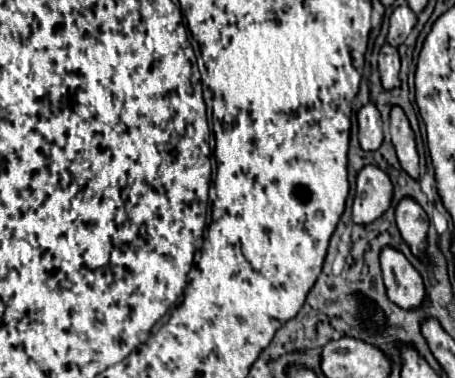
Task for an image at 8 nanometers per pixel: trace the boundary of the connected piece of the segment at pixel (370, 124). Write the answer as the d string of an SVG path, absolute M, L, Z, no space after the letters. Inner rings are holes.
M373 103L365 105L357 113L359 123L359 145L363 151L375 151L379 149L383 141L383 127L381 127L381 115Z

